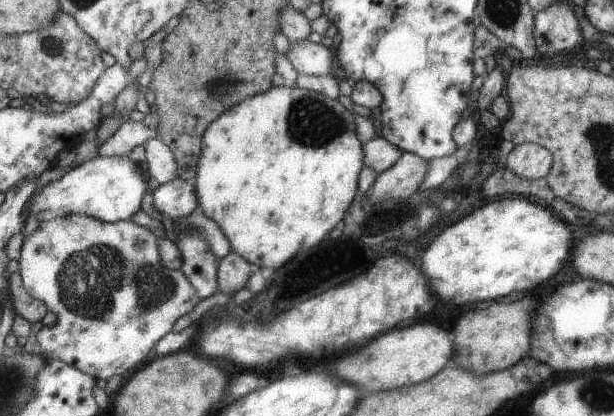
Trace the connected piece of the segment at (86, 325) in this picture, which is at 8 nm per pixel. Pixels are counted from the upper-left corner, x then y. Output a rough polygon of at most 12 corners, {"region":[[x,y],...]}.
{"region":[[129,220],[24,239],[37,351],[127,375],[202,299]]}

